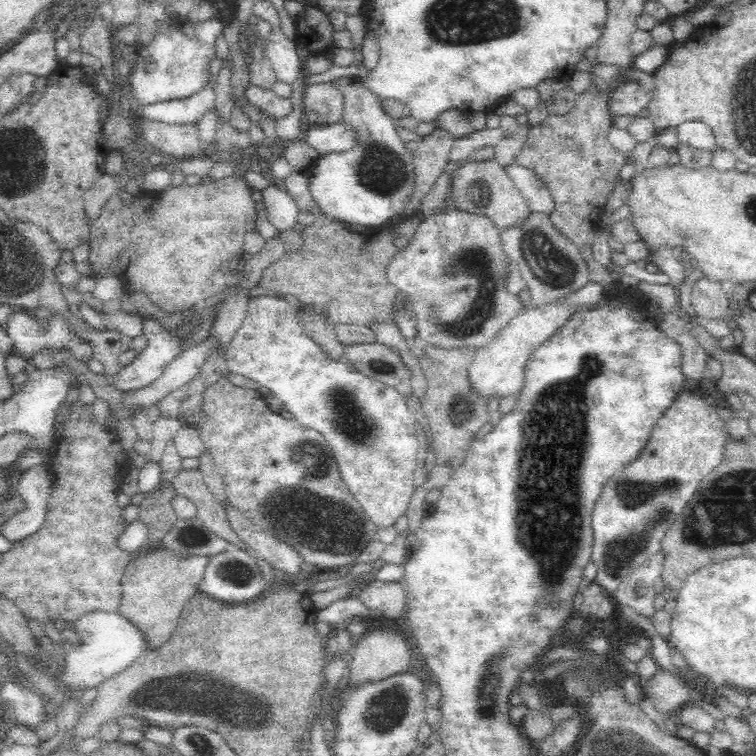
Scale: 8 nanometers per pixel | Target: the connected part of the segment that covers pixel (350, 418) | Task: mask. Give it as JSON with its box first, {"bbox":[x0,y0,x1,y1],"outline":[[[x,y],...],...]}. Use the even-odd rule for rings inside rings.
{"bbox":[225,295,420,530],"outline":[[[269,295],[252,297],[242,326],[234,332],[230,344],[225,348],[228,373],[252,378],[254,382],[268,386],[260,388],[260,392],[271,392],[304,426],[322,432],[334,452],[344,484],[358,500],[361,509],[377,530],[392,528],[396,520],[406,514],[410,496],[416,490],[414,470],[420,444],[416,438],[414,416],[408,410],[404,396],[396,388],[367,378],[351,369],[345,361],[328,359],[318,344],[304,332],[299,316],[285,299]]]}

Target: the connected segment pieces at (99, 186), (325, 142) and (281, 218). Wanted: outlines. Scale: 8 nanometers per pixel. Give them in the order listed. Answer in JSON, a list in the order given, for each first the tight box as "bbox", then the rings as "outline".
[{"bbox":[83,173,117,227],"outline":[[[104,173],[94,185],[86,190],[83,194],[83,207],[85,208],[88,226],[92,227],[98,222],[102,208],[106,206],[108,199],[115,195],[117,191],[115,180],[107,173]]]},{"bbox":[300,123,355,154],"outline":[[[342,123],[312,126],[312,128],[302,130],[300,138],[320,154],[347,149],[355,143],[354,132],[349,132]]]},{"bbox":[261,185,298,232],"outline":[[[270,185],[261,190],[266,209],[266,222],[277,232],[293,228],[298,221],[298,209],[292,197],[280,186]]]}]

